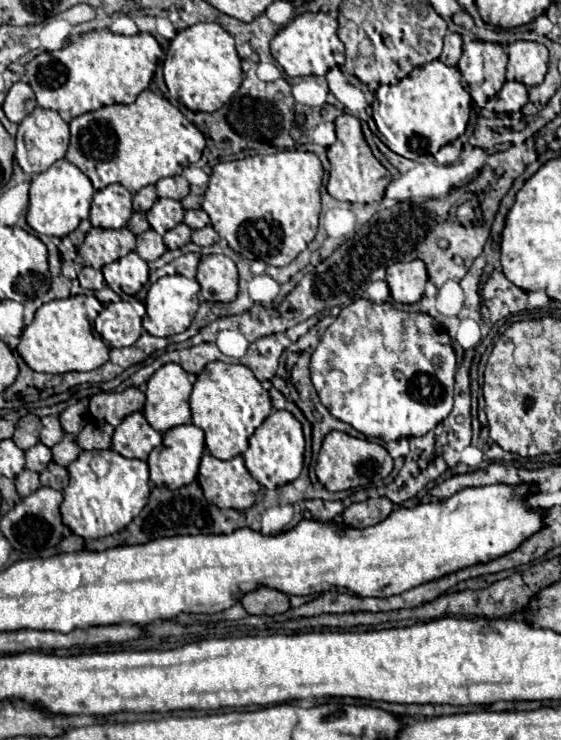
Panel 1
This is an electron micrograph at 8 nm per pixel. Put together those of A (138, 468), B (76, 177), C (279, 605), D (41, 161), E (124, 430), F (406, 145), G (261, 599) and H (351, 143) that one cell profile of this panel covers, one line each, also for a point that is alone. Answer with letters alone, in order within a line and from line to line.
A
B
C G
D
E
F
H

